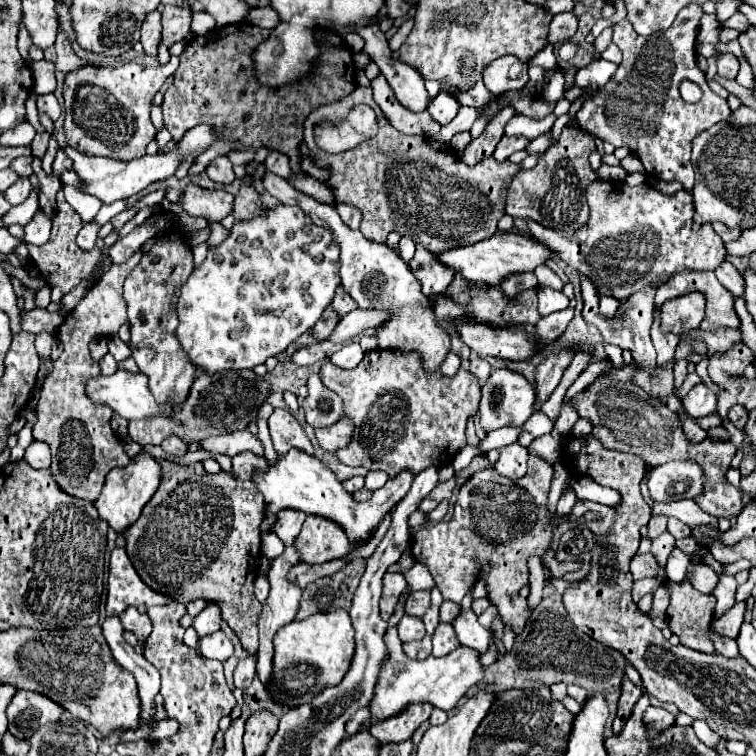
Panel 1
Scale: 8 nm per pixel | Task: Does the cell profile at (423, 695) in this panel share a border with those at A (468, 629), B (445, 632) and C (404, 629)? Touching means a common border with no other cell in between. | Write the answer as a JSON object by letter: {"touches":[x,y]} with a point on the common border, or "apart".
{"A":{"touches":[471,647]},"B":{"touches":[445,654]},"C":{"touches":[398,635]}}

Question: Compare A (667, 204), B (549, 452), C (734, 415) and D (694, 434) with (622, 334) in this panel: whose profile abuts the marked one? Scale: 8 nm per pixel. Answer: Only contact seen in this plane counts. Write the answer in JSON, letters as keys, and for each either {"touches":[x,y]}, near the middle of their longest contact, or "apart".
{"A":{"touches":[591,282]},"B":"apart","C":"apart","D":"apart"}

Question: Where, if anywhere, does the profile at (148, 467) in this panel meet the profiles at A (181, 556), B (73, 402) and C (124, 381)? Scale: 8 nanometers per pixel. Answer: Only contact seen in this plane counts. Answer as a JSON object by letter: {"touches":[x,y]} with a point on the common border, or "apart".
{"A":{"touches":[150,498]},"B":{"touches":[107,474]},"C":"apart"}

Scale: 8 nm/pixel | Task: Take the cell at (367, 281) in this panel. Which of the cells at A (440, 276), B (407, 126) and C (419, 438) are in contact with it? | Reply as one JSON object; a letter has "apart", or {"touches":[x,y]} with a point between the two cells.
{"A":{"touches":[418,281]},"B":"apart","C":{"touches":[411,351]}}

